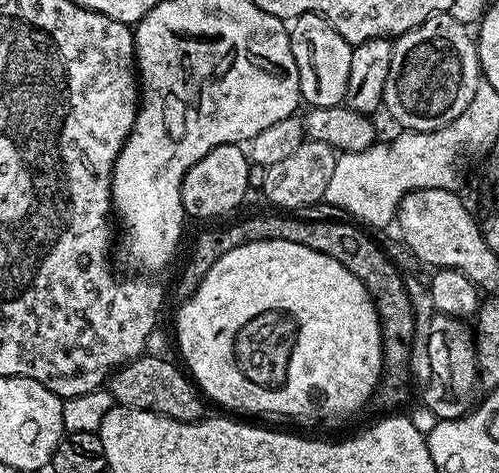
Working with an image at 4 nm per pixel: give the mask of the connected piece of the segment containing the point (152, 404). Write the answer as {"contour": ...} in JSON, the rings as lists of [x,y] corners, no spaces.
{"contour":[[[143,355],[114,370],[108,378],[108,390],[119,405],[128,405],[131,409],[147,409],[177,421],[201,421],[204,416],[203,394],[193,380],[179,369],[166,357]]]}

